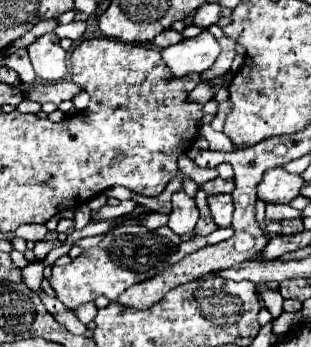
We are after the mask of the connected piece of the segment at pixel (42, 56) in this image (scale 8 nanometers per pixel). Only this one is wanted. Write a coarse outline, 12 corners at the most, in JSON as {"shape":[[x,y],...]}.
{"shape":[[44,34],[28,46],[34,72],[46,82],[66,74],[58,36]]}

